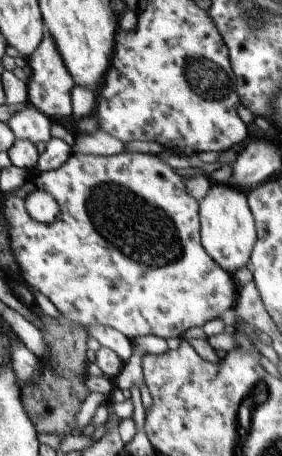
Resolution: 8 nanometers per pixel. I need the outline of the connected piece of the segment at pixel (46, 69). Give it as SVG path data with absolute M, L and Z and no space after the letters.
M52 35L43 38L36 50L29 56L28 62L31 66L31 75L27 83L28 104L37 108L43 115L46 115L52 122L58 122L61 118L66 118L73 114L73 100L71 90L75 87L73 76L68 74L64 59L56 46Z

